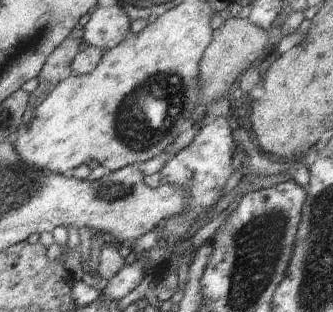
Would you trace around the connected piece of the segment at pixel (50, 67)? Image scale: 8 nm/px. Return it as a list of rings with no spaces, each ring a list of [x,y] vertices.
[[[77,27],[76,33],[68,35],[68,38],[50,54],[46,64],[42,67],[40,75],[37,76],[38,87],[29,93],[29,104],[37,107],[48,98],[48,95],[60,82],[72,75],[70,70],[72,61],[80,52],[82,44],[82,29]]]

